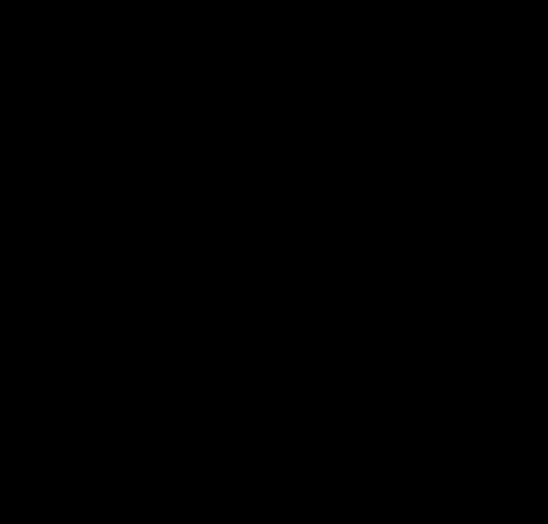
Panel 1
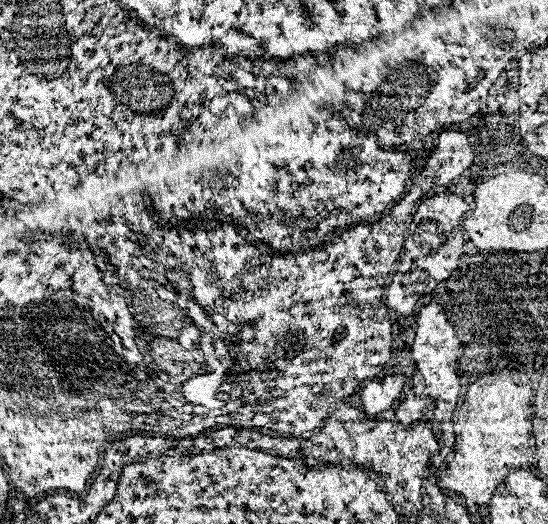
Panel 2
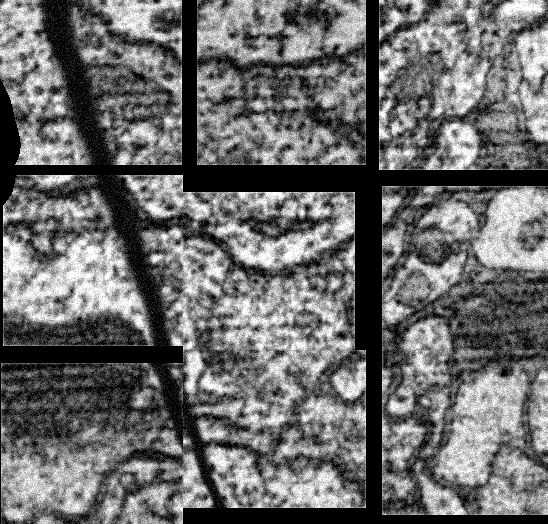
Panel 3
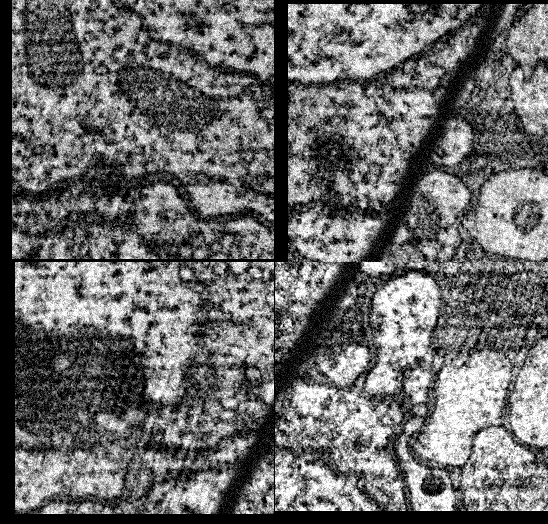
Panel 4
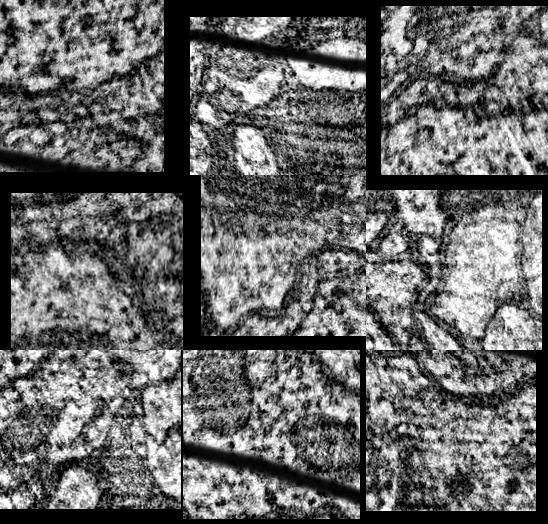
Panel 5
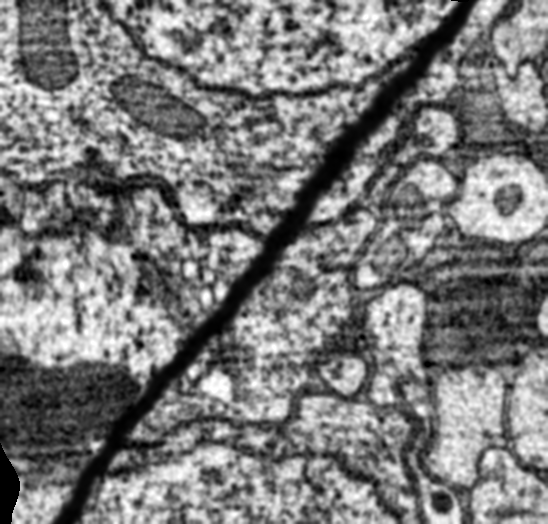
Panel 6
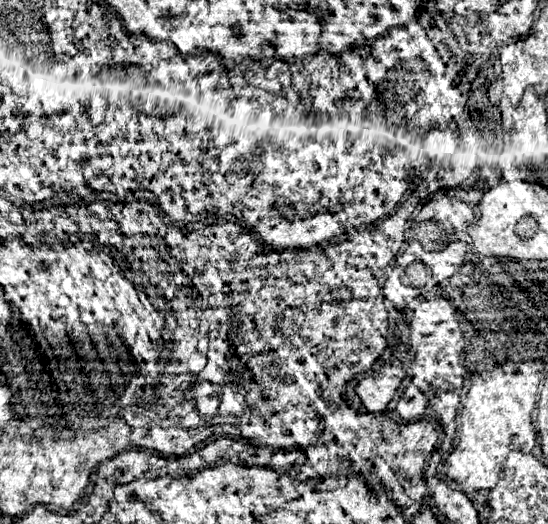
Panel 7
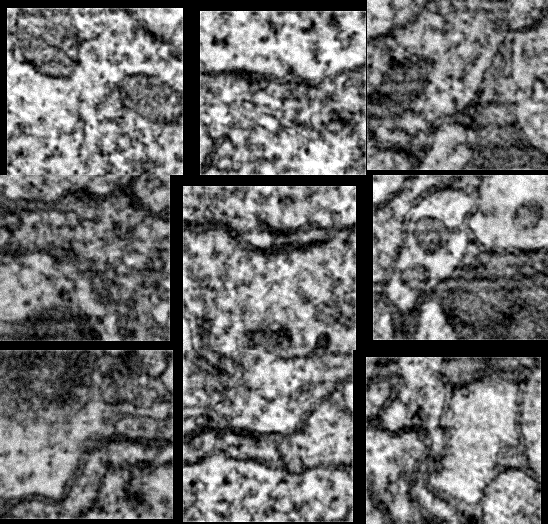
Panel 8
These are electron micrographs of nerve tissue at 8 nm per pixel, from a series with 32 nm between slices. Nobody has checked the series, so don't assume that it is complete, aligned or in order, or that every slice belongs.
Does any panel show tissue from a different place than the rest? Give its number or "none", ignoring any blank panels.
none

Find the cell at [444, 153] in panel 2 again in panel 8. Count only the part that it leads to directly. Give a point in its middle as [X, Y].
[450, 153]

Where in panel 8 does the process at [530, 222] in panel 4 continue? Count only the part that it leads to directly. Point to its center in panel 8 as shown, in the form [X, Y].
[523, 207]

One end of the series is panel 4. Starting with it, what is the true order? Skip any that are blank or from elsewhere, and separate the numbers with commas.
4, 6, 3, 7, 5, 2, 8

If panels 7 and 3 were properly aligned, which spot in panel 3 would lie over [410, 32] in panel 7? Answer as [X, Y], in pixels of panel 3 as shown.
[419, 31]

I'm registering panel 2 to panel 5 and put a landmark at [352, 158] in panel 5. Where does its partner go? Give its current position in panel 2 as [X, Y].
[536, 313]

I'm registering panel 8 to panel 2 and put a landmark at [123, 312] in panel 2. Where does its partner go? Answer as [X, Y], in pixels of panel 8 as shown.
[111, 304]

